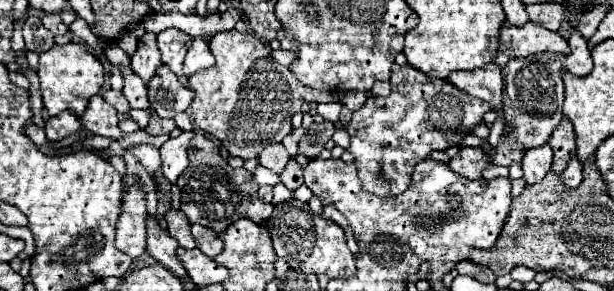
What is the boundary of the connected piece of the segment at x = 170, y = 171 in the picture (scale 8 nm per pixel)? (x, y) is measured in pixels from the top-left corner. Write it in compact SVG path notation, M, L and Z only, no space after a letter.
M184 131L180 137L170 137L162 147L160 147L160 157L162 157L162 173L170 183L176 183L184 167L188 165L188 143L194 137L194 131Z

